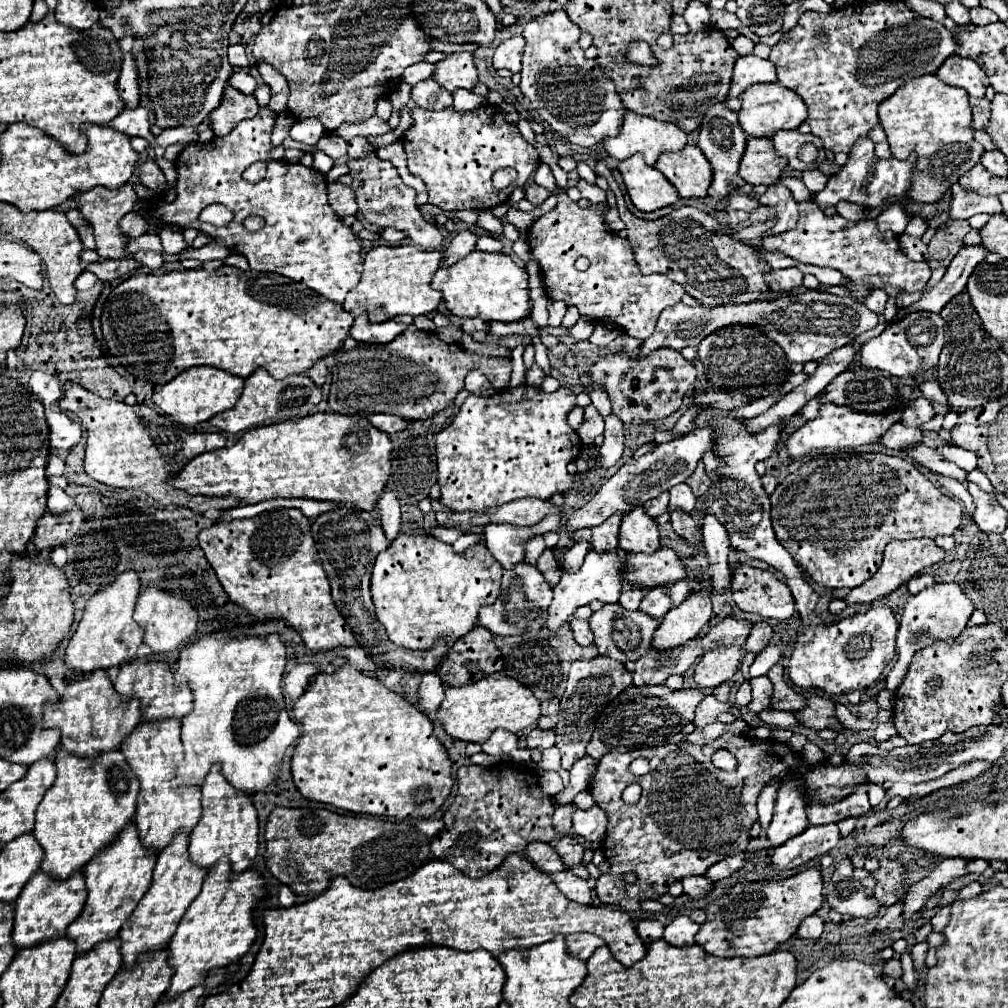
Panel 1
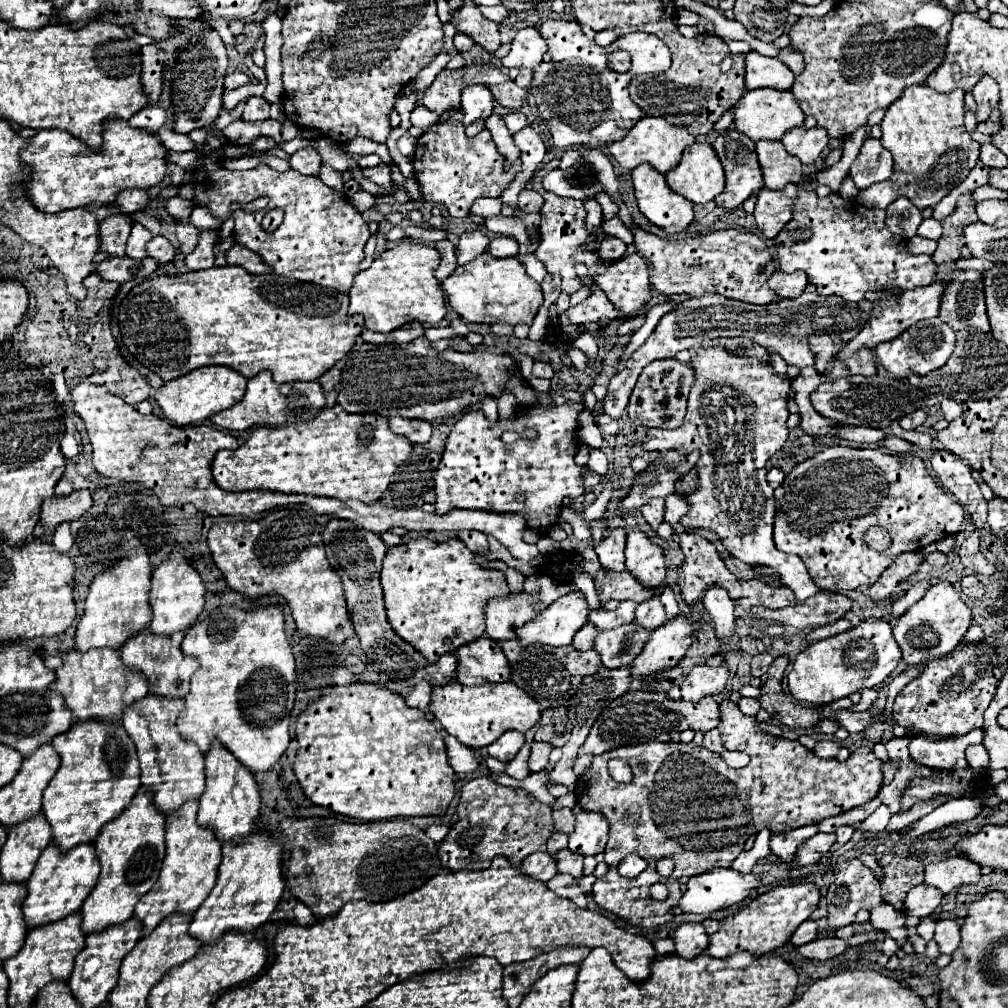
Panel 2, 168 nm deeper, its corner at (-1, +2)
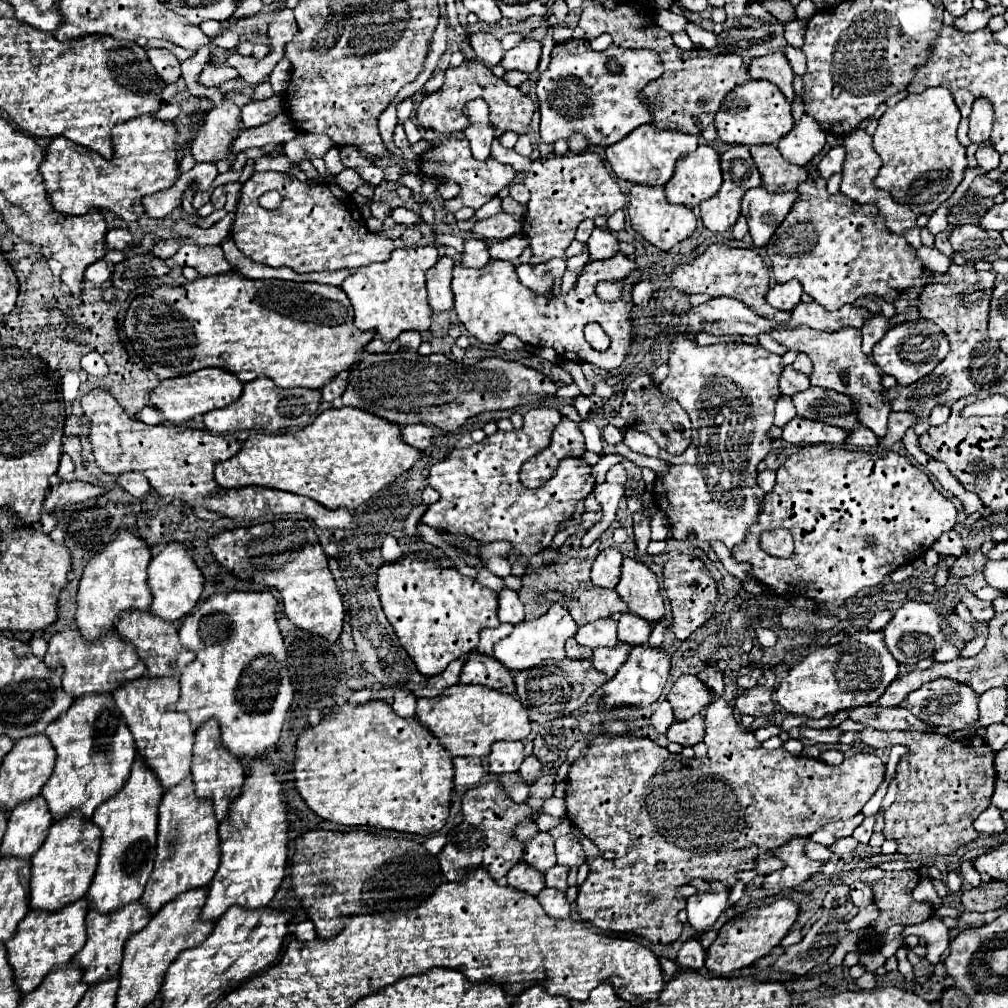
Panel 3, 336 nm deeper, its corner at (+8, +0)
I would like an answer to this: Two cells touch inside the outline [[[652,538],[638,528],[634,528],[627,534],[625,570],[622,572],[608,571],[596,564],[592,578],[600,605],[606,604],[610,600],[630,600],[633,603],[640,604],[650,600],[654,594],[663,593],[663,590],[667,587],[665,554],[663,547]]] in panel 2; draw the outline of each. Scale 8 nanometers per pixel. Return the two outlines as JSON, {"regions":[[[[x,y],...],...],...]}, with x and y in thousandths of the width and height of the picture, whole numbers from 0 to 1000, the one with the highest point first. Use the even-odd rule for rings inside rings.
{"regions":[[[[633,524],[622,530],[620,564],[640,585],[654,589],[662,582],[662,562],[658,543],[647,534]]],[[[591,560],[587,573],[595,600],[605,595],[625,595],[635,599],[645,595],[649,590],[648,586],[636,582],[621,564],[617,567],[607,567]]]]}

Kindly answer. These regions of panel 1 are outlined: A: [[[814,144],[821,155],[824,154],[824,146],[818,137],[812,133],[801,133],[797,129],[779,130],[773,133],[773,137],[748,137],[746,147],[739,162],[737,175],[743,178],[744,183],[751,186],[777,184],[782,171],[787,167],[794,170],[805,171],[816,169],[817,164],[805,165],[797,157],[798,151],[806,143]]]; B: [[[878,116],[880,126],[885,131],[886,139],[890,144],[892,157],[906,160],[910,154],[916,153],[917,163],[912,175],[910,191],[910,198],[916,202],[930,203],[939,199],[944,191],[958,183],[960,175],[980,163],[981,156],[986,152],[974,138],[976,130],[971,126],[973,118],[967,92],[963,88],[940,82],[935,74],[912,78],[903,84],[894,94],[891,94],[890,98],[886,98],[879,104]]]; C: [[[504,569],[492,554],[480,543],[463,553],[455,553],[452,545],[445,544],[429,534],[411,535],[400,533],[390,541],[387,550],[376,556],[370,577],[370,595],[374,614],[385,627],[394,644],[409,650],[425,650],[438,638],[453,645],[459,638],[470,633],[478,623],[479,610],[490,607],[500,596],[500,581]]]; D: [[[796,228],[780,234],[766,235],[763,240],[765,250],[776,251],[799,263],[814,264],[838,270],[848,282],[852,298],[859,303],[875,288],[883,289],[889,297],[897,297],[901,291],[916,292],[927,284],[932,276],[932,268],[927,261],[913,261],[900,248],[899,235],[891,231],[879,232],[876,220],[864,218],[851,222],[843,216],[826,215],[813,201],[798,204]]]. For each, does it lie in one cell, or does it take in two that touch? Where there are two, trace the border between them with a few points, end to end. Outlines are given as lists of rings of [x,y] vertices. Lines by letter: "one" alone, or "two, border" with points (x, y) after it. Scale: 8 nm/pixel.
A: two, border (772, 137), (774, 151), (786, 160), (788, 166)
B: one
C: one
D: one

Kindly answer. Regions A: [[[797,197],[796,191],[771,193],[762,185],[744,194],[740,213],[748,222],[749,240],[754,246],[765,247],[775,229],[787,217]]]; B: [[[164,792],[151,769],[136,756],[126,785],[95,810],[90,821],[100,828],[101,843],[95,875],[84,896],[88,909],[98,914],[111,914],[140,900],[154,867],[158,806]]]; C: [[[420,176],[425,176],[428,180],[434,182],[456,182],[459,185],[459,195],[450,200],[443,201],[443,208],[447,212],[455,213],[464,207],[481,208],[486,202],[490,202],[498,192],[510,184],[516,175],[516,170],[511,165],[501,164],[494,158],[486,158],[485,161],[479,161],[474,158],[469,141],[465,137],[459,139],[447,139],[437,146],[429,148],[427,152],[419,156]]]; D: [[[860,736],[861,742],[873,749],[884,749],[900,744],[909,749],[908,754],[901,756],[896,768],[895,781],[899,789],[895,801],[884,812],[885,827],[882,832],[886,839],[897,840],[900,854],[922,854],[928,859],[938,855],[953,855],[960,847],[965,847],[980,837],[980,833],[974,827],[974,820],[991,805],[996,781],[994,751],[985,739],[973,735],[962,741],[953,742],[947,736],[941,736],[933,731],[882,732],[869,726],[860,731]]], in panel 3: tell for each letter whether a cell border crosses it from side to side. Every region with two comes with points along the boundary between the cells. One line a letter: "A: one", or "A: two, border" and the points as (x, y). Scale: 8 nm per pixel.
A: one
B: one
C: one
D: one

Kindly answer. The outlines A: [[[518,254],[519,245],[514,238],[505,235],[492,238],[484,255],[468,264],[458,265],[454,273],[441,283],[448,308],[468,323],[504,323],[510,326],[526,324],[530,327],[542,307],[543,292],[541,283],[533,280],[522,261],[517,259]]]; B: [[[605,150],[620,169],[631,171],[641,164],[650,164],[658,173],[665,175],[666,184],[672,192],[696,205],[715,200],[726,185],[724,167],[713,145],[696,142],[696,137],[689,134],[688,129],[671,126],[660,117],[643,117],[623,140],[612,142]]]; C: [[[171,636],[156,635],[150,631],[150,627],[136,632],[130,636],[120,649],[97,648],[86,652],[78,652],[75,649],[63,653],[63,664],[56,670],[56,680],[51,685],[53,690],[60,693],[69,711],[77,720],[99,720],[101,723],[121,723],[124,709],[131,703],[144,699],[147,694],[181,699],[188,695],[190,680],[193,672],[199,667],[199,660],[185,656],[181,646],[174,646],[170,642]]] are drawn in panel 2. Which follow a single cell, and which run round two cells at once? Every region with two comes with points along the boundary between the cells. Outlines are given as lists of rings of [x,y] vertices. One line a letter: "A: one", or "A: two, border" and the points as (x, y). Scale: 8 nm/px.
A: two, border (487, 252), (496, 257), (516, 257)
B: two, border (695, 142), (691, 143), (683, 151), (679, 162), (666, 175)
C: two, border (119, 649), (118, 652), (121, 659), (128, 666), (139, 670), (147, 678), (149, 692)

